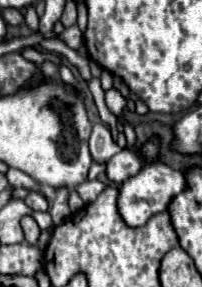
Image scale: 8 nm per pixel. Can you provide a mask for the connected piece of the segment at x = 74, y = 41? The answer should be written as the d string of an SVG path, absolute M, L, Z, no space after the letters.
M71 26L71 28L67 28L61 36L59 36L65 44L69 44L71 48L79 48L79 44L81 44L81 30L77 28L77 26Z

